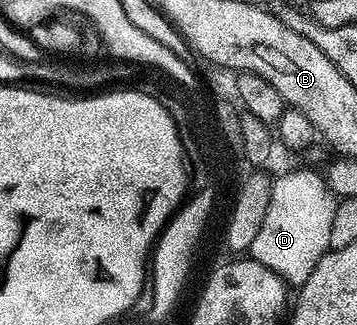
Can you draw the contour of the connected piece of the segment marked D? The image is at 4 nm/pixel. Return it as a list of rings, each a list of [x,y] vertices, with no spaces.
[[[303,169],[276,176],[272,180],[269,207],[261,215],[257,236],[249,250],[250,258],[269,267],[286,284],[301,287],[330,250],[330,224],[336,210],[335,202],[334,194],[320,174]]]

